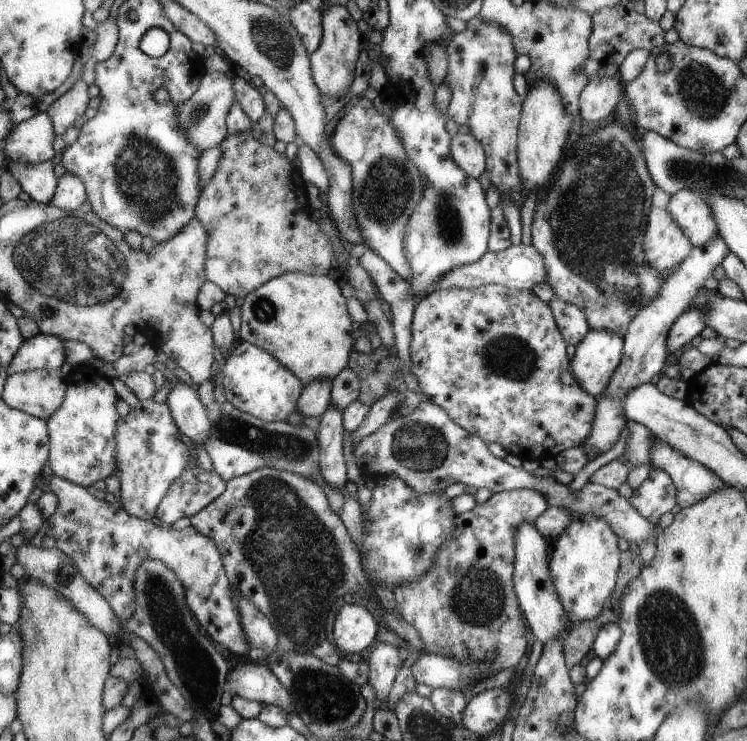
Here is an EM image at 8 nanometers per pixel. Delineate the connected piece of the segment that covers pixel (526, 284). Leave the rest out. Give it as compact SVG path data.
M510 245L503 251L487 251L479 261L455 266L436 282L433 290L458 288L476 288L486 284L500 284L515 290L532 290L536 284L546 283L548 272L544 266L544 258L534 245Z

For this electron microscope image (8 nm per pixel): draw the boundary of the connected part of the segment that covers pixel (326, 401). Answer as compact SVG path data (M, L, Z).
M333 378L318 379L303 387L299 396L298 413L311 418L321 417L331 403Z

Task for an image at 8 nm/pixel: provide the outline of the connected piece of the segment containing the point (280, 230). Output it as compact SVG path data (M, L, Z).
M253 130L246 132L238 132L238 134L226 134L226 138L218 144L222 148L222 156L218 162L218 168L214 172L214 176L208 181L202 190L202 196L196 205L195 218L202 222L202 226L208 230L208 246L206 252L205 270L207 280L218 284L226 294L232 294L239 301L251 293L252 290L258 289L265 282L273 278L279 277L281 274L289 272L301 272L312 276L324 276L332 274L332 266L336 266L336 250L332 248L330 238L320 230L319 214L313 210L312 202L309 201L308 184L304 180L303 174L300 174L300 169L293 165L292 158L288 158L288 154L279 153L273 147L266 146L255 138Z

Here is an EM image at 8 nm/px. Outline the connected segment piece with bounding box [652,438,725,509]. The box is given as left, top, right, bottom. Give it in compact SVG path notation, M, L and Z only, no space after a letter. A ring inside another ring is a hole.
M656 439L652 450L652 464L671 475L679 490L680 508L689 507L712 496L725 485L710 468L686 458L679 450L674 450L667 442Z

